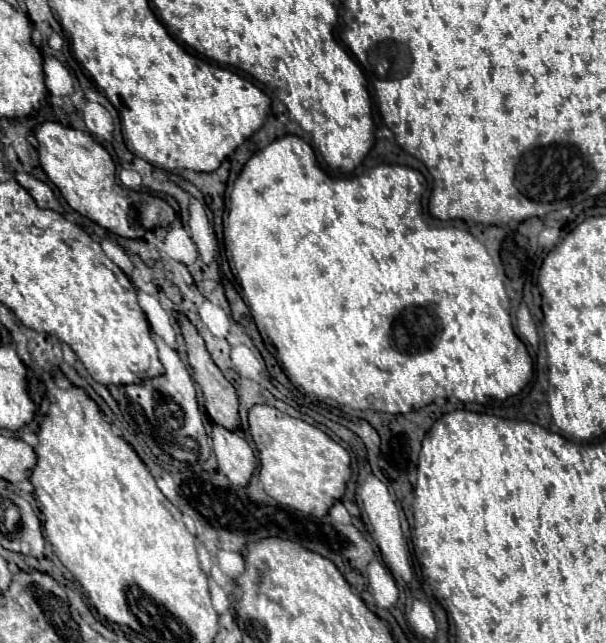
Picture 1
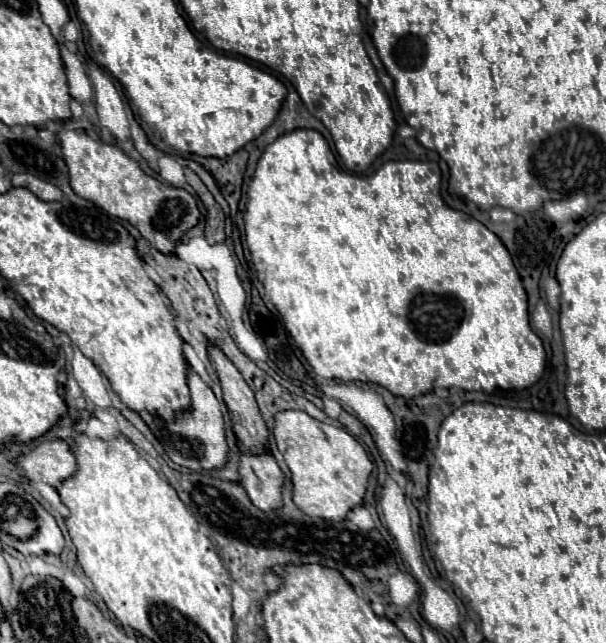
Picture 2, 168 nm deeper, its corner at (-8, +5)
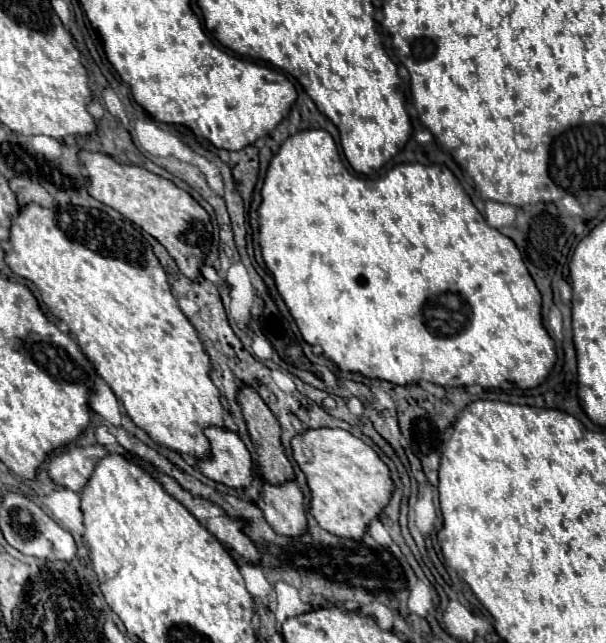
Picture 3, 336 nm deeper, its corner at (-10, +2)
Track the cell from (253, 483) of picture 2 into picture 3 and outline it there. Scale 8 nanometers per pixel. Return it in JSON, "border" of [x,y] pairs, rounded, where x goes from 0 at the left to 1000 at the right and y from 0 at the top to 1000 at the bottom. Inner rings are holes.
{"border":[[[474,748],[460,757],[437,751],[431,792],[441,813],[460,832],[487,835],[507,826],[503,773],[487,748]]]}

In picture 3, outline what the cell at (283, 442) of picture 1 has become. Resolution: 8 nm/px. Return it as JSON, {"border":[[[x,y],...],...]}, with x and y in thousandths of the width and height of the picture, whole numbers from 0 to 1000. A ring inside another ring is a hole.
{"border":[[[510,667],[480,686],[483,711],[513,760],[513,798],[526,816],[569,838],[599,838],[609,813],[625,804],[649,773],[642,726],[596,683],[569,667]]]}

